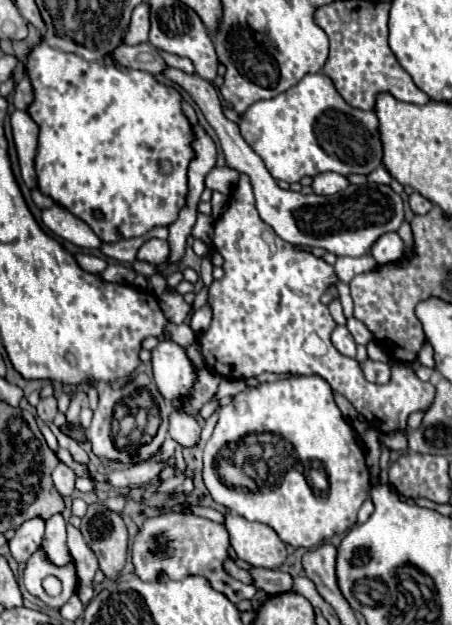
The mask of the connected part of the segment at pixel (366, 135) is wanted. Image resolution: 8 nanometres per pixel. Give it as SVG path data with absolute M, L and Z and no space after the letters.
M323 72L307 74L277 98L255 102L241 116L239 128L245 142L263 158L269 174L289 184L321 172L367 176L381 166L377 116L349 106Z

